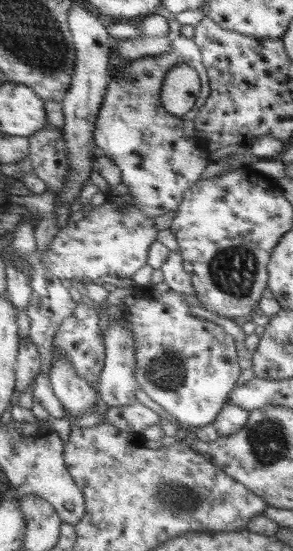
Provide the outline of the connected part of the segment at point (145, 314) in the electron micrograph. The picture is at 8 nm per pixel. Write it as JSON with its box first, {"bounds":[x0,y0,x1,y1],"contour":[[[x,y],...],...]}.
{"bounds":[122,285,240,427],"contour":[[[137,285],[133,288],[134,304],[122,310],[122,316],[128,318],[128,327],[136,333],[136,355],[140,370],[136,378],[140,389],[162,407],[170,416],[176,418],[183,426],[196,427],[214,424],[220,412],[231,398],[236,382],[240,380],[238,365],[238,347],[240,344],[218,324],[196,316],[192,316],[189,304],[184,302],[180,292],[172,289],[160,298],[148,300],[144,298],[149,285]]]}

